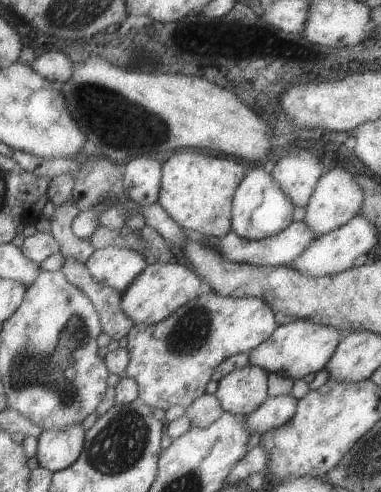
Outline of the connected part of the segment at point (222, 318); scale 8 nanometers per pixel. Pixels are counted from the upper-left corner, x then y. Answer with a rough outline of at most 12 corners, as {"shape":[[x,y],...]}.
{"shape":[[196,297],[128,332],[128,378],[187,408],[279,326],[257,297]]}

